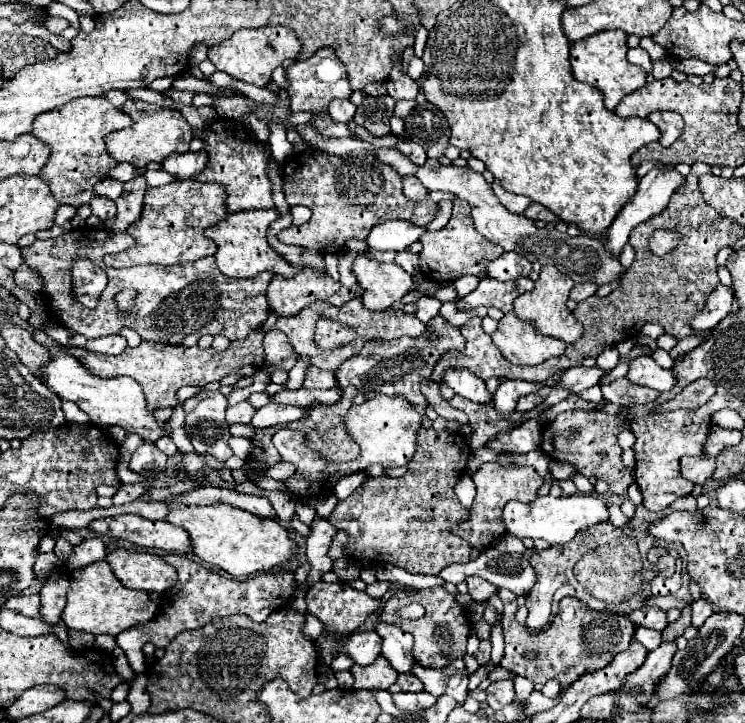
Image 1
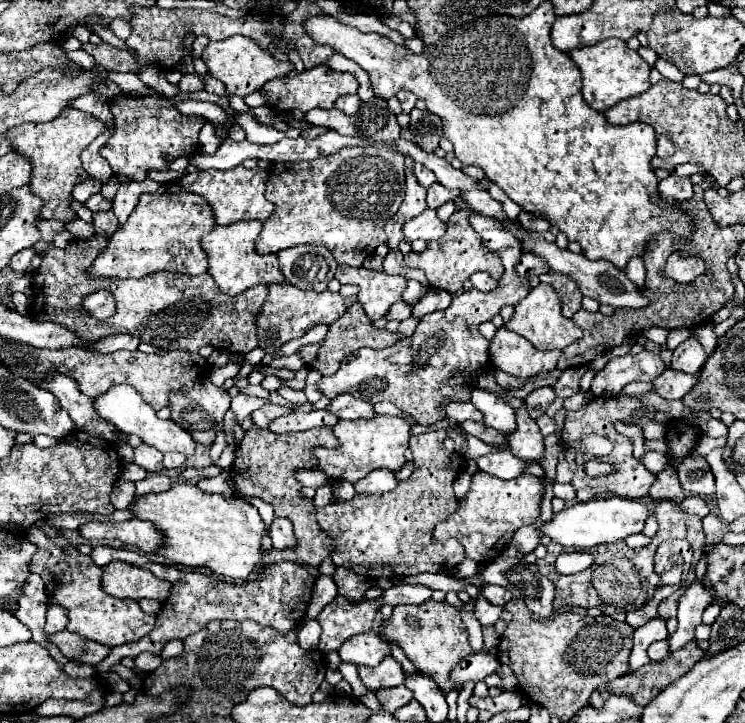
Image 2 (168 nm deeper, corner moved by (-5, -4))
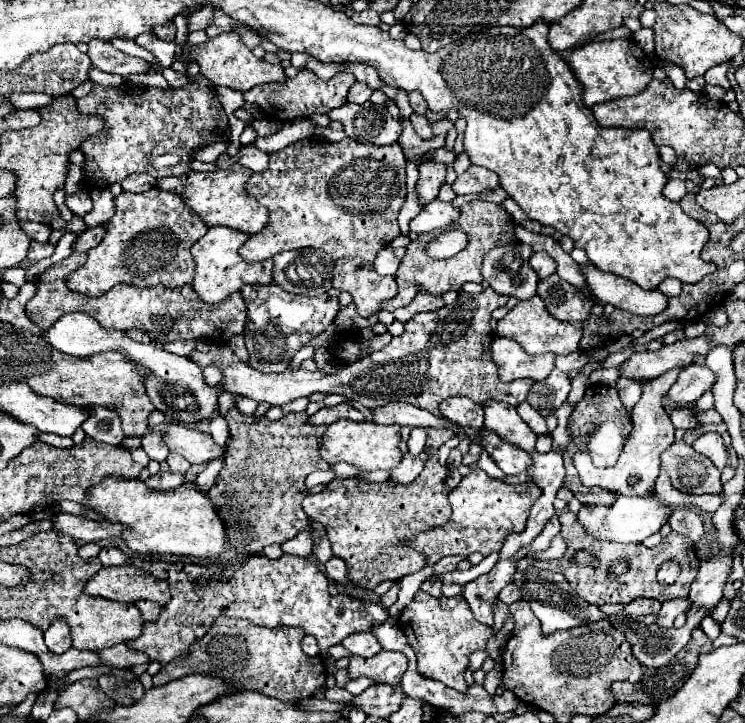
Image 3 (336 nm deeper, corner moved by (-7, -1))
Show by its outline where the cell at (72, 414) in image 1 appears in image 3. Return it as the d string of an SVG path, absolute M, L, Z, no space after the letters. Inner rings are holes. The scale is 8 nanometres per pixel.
M152 429L142 437L142 449L146 451L146 455L150 459L154 459L158 463L166 461L168 453L170 453L168 447L164 445L164 441L162 441L162 431L158 431L158 429Z

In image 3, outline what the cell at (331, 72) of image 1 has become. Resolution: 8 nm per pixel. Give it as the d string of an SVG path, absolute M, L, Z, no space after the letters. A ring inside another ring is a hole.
M298 71L296 77L286 79L284 83L264 83L264 85L252 87L250 91L244 93L244 99L252 105L258 105L266 113L266 117L286 123L286 121L294 121L298 117L308 117L312 113L328 113L330 109L344 105L348 89L354 83L356 83L356 79L350 73L338 73L332 79L322 81L312 71Z

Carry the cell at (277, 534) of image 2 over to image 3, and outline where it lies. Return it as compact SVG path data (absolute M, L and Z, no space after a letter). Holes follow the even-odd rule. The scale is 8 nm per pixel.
M300 533L300 539L290 539L290 541L282 543L282 551L308 559L308 557L312 557L312 539L308 533Z

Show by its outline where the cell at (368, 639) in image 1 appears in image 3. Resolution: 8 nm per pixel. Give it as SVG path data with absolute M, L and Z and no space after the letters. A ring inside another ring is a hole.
M362 631L362 633L352 633L348 635L342 645L352 653L352 655L360 655L360 657L374 657L376 653L382 651L382 645L376 641L376 637L372 637L372 633Z

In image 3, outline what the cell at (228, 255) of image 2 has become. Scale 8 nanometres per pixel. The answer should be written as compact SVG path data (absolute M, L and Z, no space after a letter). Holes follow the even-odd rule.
M210 227L208 233L192 245L190 251L196 261L196 277L192 281L192 287L196 287L196 293L204 301L218 303L218 301L224 301L234 291L240 291L242 285L248 285L248 283L268 285L268 281L272 281L272 259L248 263L240 257L238 251L248 239L250 235L228 229L228 227Z

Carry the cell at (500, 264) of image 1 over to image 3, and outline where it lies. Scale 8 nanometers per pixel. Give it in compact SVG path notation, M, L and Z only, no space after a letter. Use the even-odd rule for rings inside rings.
M534 253L530 257L530 267L538 273L540 279L544 279L544 277L548 277L548 275L552 275L556 271L556 263L546 253Z

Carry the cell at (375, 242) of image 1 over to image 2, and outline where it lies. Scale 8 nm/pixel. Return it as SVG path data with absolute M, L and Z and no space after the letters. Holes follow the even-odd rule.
M426 208L422 214L410 218L404 224L404 236L412 242L412 240L434 240L434 238L442 238L446 234L446 224L436 216L436 210Z

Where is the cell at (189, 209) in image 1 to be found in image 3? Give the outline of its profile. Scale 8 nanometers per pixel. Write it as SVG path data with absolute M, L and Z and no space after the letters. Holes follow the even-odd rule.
M150 189L142 195L122 191L116 197L116 213L106 223L106 235L98 247L88 251L88 261L66 277L68 287L86 295L102 295L118 283L136 287L182 287L192 283L196 265L190 247L206 235L208 225L186 205L178 193Z

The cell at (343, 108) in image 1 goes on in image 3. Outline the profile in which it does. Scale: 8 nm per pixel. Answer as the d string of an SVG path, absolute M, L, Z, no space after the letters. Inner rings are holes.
M354 83L354 85L350 87L348 101L362 105L362 103L366 103L366 101L370 99L370 95L372 95L372 89L370 89L368 85L364 85L364 83Z

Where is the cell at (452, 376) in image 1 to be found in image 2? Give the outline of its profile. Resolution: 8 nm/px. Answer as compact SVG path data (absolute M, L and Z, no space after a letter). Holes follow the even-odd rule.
M474 390L472 400L470 400L484 416L484 424L490 428L496 428L502 434L514 432L514 410L496 394L486 392L486 390Z

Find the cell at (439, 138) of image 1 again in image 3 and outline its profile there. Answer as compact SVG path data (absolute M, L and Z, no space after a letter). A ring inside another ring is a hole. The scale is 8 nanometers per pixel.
M412 113L410 115L410 123L412 123L412 127L414 127L414 131L422 137L422 139L432 139L434 137L434 133L432 133L432 125L430 125L430 121L424 117L424 115L418 115L418 113Z

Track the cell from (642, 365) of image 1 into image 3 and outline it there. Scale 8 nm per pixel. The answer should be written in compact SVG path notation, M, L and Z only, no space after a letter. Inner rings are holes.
M692 363L680 371L676 383L668 391L668 397L676 405L696 403L702 397L702 393L714 385L714 381L716 381L716 375L708 367L700 367Z

